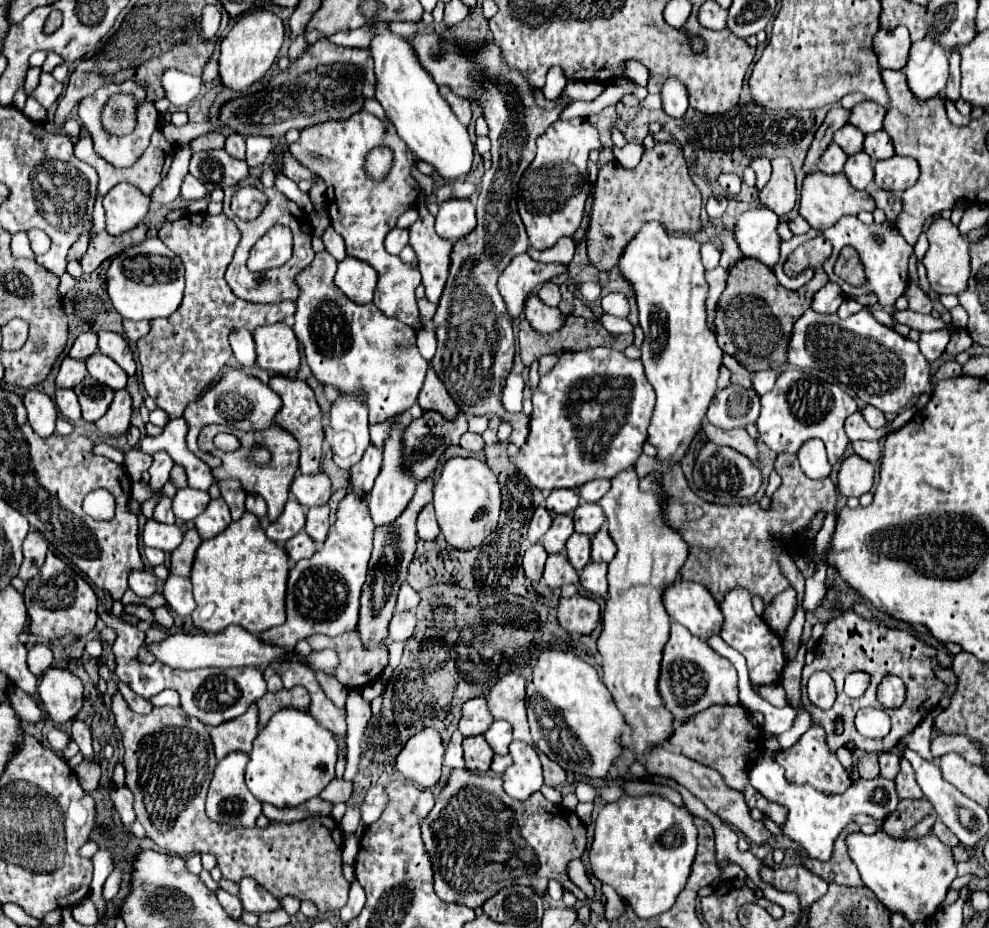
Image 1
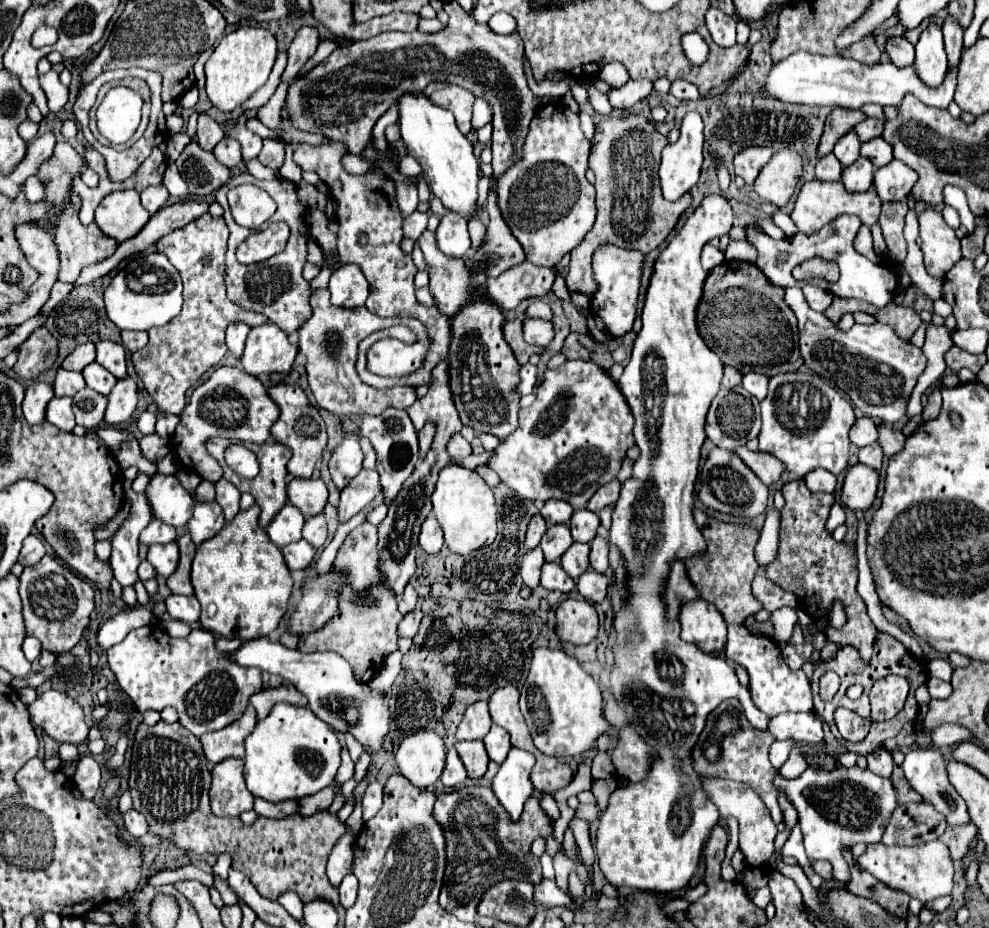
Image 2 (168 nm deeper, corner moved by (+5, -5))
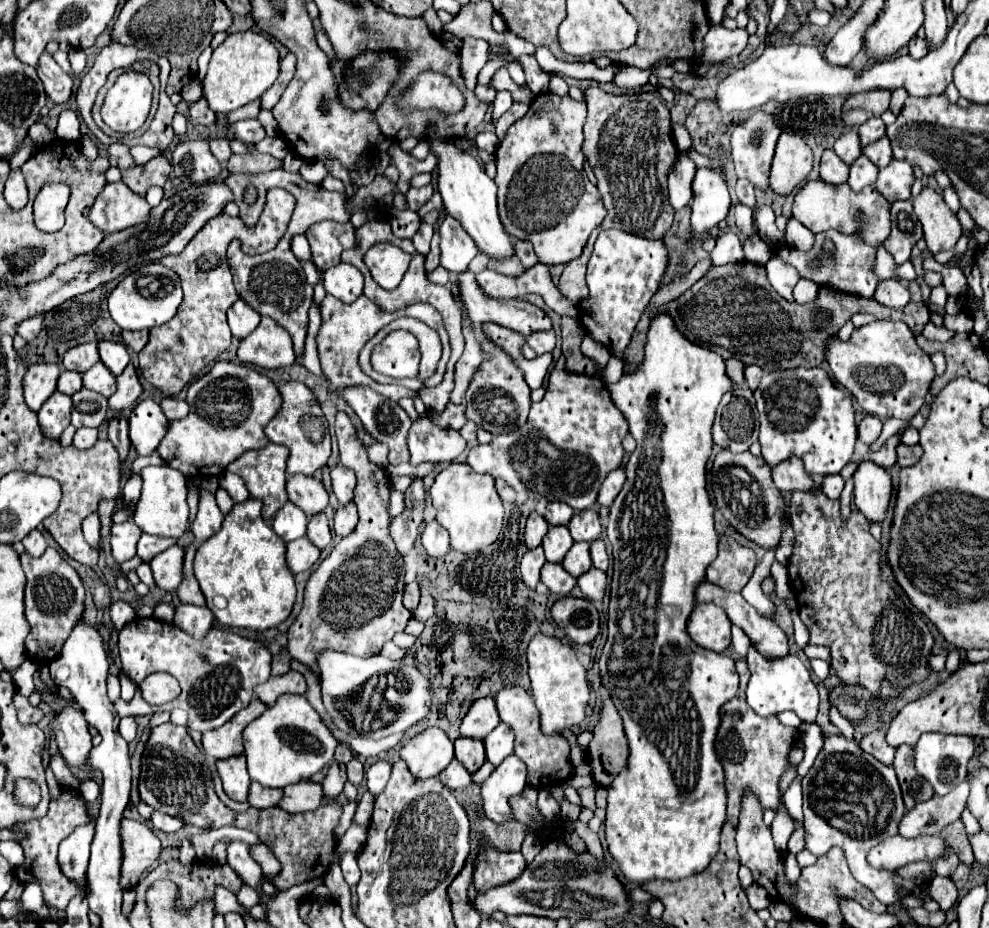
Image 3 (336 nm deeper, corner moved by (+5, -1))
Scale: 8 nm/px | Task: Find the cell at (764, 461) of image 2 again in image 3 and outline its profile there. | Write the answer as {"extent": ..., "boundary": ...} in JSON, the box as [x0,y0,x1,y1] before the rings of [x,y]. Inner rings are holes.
{"extent":[771,458,815,492],"boundary":[[[791,458],[785,462],[779,462],[771,468],[771,478],[779,490],[795,492],[795,490],[811,490],[815,488],[813,480],[803,468],[803,462],[799,458]]]}

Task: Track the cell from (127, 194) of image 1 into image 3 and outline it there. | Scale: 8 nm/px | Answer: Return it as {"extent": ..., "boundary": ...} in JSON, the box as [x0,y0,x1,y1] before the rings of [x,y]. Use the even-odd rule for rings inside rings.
{"extent":[89,182,151,234],"boundary":[[[113,182],[97,196],[89,220],[105,234],[111,234],[147,222],[149,210],[151,206],[143,196],[131,192],[123,182]]]}

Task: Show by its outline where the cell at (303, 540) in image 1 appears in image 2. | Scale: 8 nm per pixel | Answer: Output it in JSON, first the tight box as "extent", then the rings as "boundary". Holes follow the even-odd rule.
{"extent":[281,540,315,570],"boundary":[[[307,540],[287,544],[281,552],[285,556],[289,570],[305,570],[313,562],[313,556],[315,556],[315,550],[311,544],[307,544]]]}

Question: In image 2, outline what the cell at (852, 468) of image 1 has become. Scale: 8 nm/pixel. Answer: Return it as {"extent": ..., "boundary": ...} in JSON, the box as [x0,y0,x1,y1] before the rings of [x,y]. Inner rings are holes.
{"extent":[841,464,879,512],"boundary":[[[855,464],[847,470],[841,490],[841,502],[855,512],[857,510],[867,512],[877,498],[877,488],[879,488],[877,470],[863,464]]]}

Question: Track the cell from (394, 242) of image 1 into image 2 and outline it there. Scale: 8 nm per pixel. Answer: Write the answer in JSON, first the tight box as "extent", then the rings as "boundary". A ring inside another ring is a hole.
{"extent":[403,212,427,240],"boundary":[[[413,212],[411,216],[405,218],[405,224],[403,224],[403,232],[407,238],[413,238],[417,240],[427,228],[427,214],[423,212]]]}

